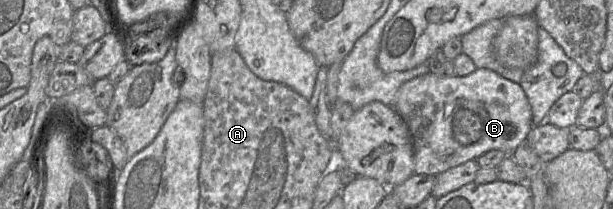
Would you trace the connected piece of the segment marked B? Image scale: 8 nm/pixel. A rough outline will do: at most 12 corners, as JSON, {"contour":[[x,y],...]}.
{"contour":[[486,68],[398,89],[414,173],[438,175],[534,127],[522,87]]}

